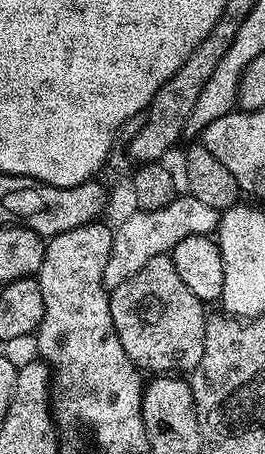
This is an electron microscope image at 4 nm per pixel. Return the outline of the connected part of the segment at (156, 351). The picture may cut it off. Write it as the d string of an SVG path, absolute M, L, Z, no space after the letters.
M170 253L147 260L139 272L112 289L110 295L111 315L115 331L121 340L121 348L125 348L129 360L133 360L140 371L152 370L152 375L167 376L172 372L190 372L195 369L205 348L205 324L209 314L208 311L203 311L206 310L205 303L193 296L193 292L189 292L189 287L185 285L185 280L181 280Z

